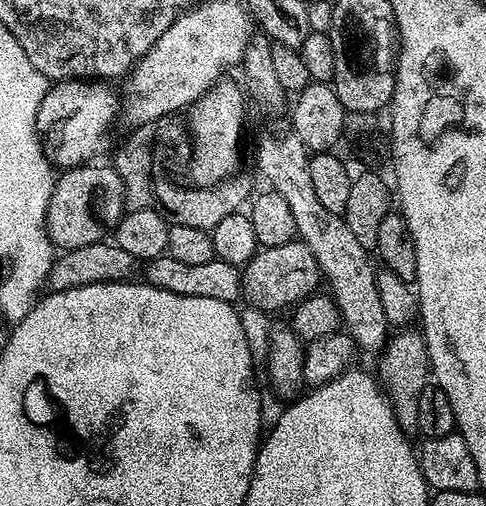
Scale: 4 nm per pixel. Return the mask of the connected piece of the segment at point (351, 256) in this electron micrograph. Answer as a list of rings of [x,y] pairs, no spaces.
[[[290,130],[263,132],[255,144],[255,164],[259,167],[260,174],[271,183],[268,185],[277,194],[281,194],[281,198],[285,198],[289,211],[293,213],[293,222],[297,222],[296,237],[302,240],[305,246],[309,246],[313,258],[317,258],[317,266],[322,277],[326,283],[327,280],[331,283],[329,292],[334,296],[335,305],[338,306],[343,316],[342,327],[362,351],[364,348],[367,352],[378,353],[389,339],[389,325],[385,318],[385,306],[381,306],[381,294],[377,290],[377,278],[375,277],[377,268],[373,263],[372,253],[365,246],[361,246],[361,242],[357,242],[357,238],[349,230],[342,216],[329,214],[329,210],[325,210],[325,205],[318,200],[317,193],[313,190],[313,181],[309,179],[308,159],[309,153],[306,146],[301,142],[301,138],[297,138],[297,134]]]

